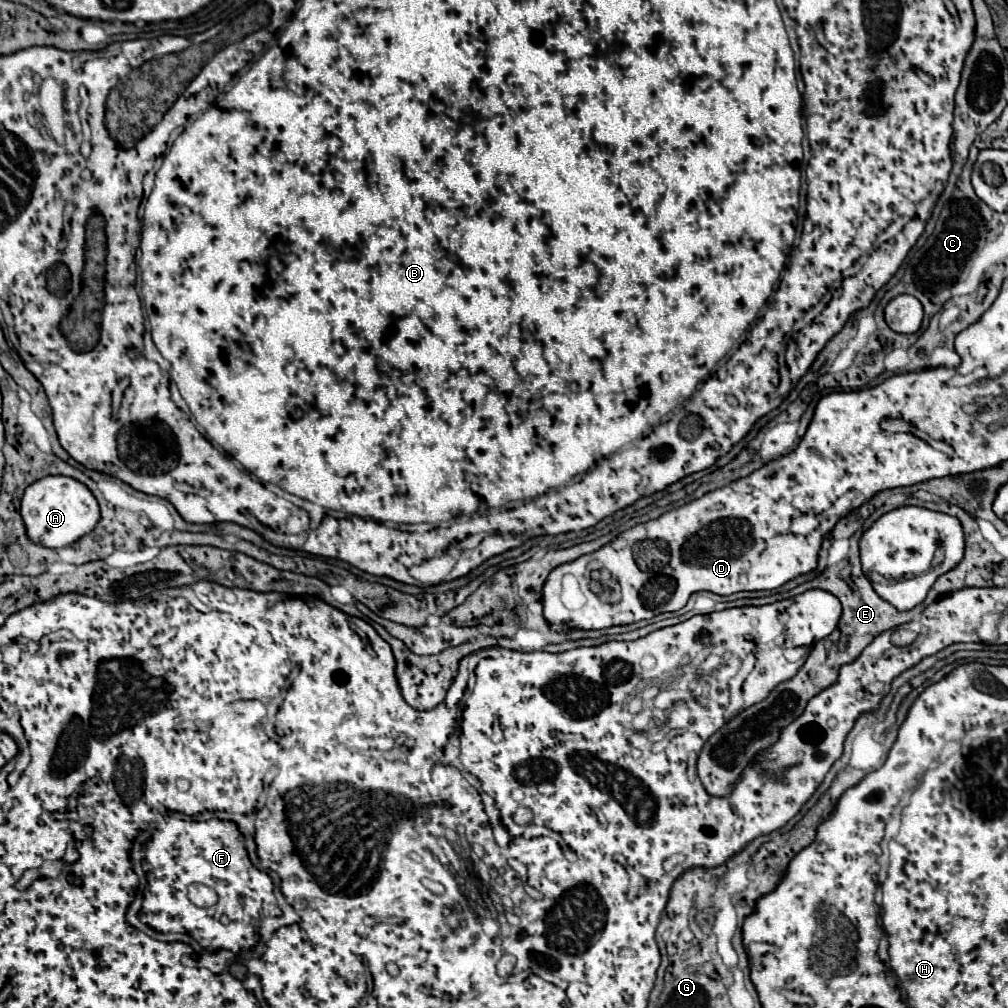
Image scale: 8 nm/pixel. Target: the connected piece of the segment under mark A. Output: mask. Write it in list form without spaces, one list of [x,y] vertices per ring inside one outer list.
[[[49,475],[25,489],[25,495],[21,499],[21,517],[29,541],[35,545],[49,549],[69,547],[93,531],[99,521],[99,503],[83,483],[65,475]]]

